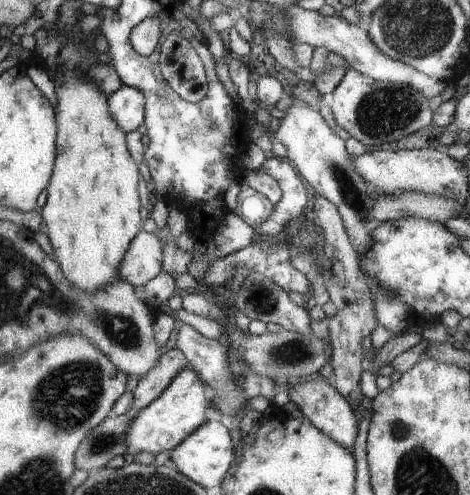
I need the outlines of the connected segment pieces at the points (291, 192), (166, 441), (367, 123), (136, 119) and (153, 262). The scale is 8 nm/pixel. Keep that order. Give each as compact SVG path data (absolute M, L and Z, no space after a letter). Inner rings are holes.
M278 156L266 158L261 167L252 172L264 172L272 176L279 182L284 193L284 198L275 204L274 214L255 228L255 233L280 236L289 223L303 216L304 208L308 206L308 190L304 186L301 173L286 158Z
M190 366L182 368L170 382L170 386L132 418L126 436L126 453L134 456L144 451L154 455L172 451L186 436L193 434L194 430L198 430L211 419L207 412L210 399L212 397L209 395L209 389L205 382L200 380L198 373Z
M354 69L345 72L344 78L328 99L336 124L344 128L350 134L350 138L365 146L398 142L432 124L433 111L429 106L430 100L418 88L412 88L410 84L402 82L372 80Z
M124 83L110 95L109 106L112 117L126 132L142 126L145 119L145 98L140 89Z
M144 230L132 240L120 266L120 278L133 286L145 286L162 271L163 243L158 235Z

